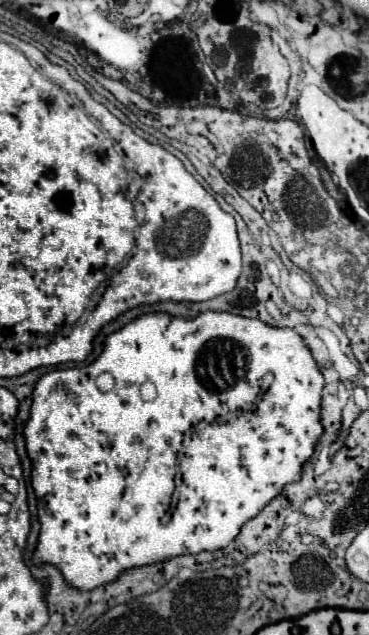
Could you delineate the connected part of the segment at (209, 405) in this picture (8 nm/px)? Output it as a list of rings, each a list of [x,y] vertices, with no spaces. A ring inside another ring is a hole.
[[[163,311],[139,315],[123,329],[105,337],[103,351],[91,365],[54,370],[45,373],[37,382],[29,413],[31,417],[23,427],[27,455],[33,463],[31,485],[37,495],[37,515],[41,523],[37,547],[31,555],[31,561],[35,565],[55,565],[65,577],[65,583],[81,591],[91,591],[101,585],[113,583],[121,573],[133,567],[155,565],[159,561],[169,561],[187,553],[195,555],[201,551],[213,553],[225,549],[241,533],[241,527],[249,519],[257,517],[283,491],[285,485],[301,479],[303,463],[311,459],[317,441],[323,435],[321,389],[325,385],[325,379],[321,369],[317,369],[317,363],[303,337],[295,329],[271,327],[263,321],[237,317],[233,313],[205,311],[193,317],[193,321],[185,321],[185,317],[175,317]],[[145,381],[153,381],[155,386]],[[63,383],[69,391],[55,391],[55,387],[61,387]]]

